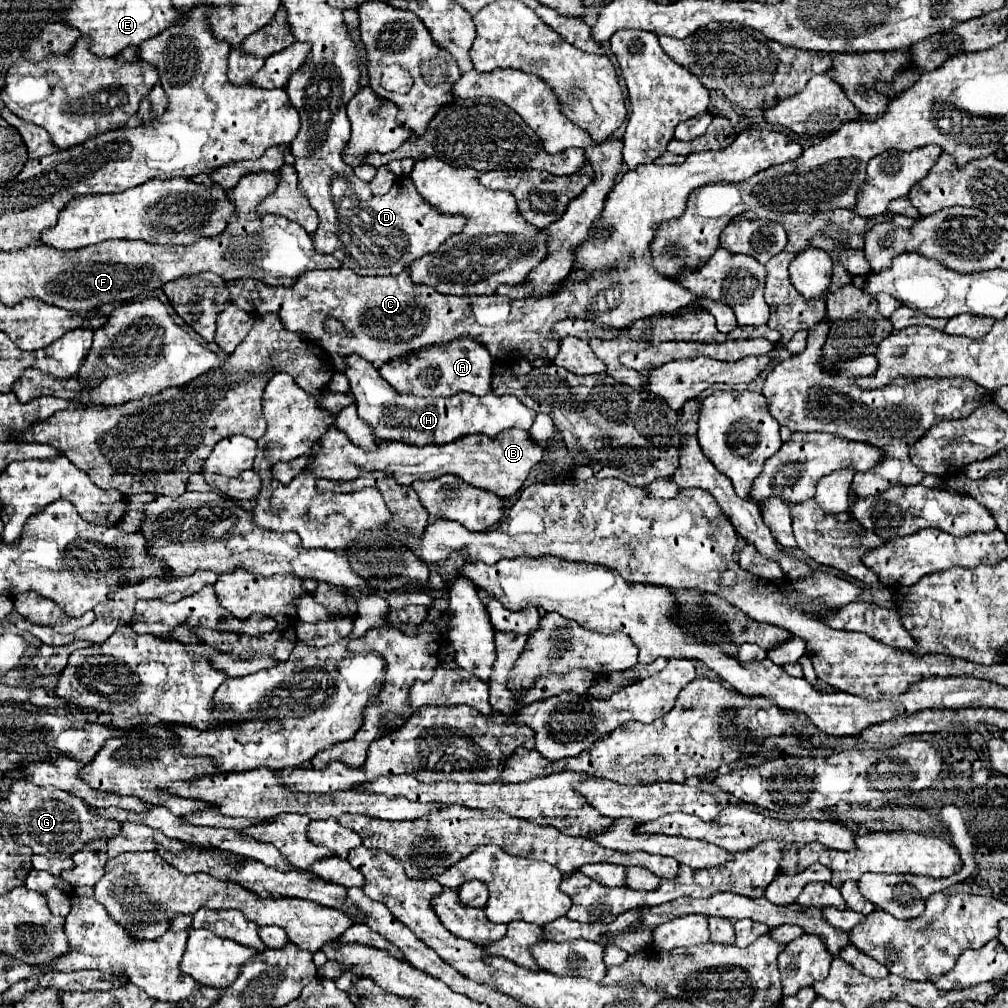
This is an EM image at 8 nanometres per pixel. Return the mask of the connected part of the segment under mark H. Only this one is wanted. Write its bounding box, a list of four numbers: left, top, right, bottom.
[345,354,535,446]

